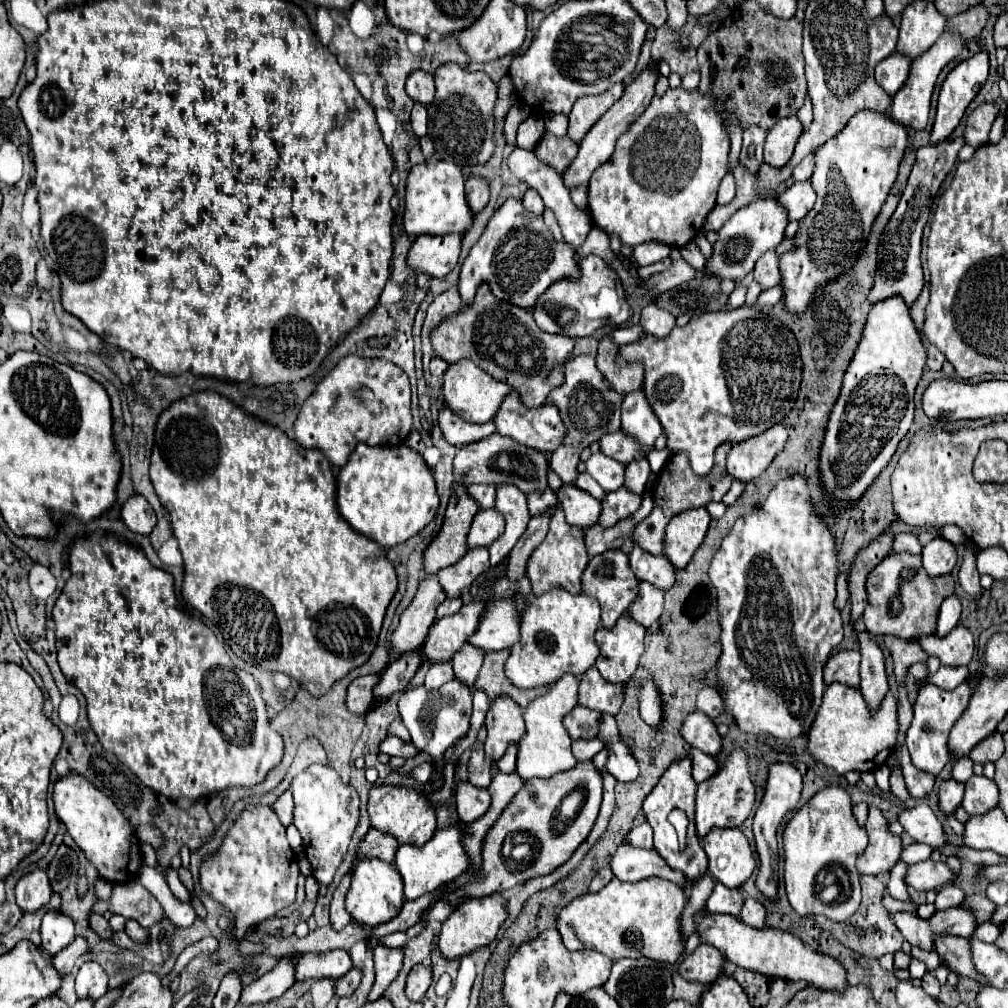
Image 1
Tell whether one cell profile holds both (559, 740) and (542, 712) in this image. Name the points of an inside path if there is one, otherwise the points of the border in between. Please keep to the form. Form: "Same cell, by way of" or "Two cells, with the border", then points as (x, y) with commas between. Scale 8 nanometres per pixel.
Same cell, by way of (552, 726)

